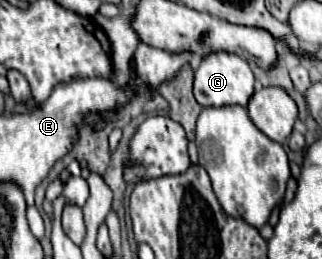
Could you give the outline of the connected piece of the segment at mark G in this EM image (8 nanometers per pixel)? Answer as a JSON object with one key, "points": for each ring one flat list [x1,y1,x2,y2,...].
{"points":[[211,52,201,60,199,68,195,70,193,94,201,106,225,106,225,104,247,106,247,102,255,90,253,84,255,84,253,72,241,56,229,54,229,52]]}

